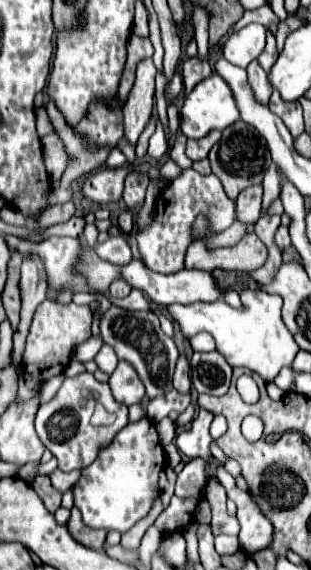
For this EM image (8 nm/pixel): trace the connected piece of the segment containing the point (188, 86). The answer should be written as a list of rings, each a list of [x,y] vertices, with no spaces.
[[[199,57],[187,59],[187,61],[183,63],[183,87],[185,87],[185,95],[191,93],[193,87],[195,87],[199,81],[211,77],[213,73],[215,73],[215,71],[213,71],[213,67],[209,65],[209,61],[201,61]]]

